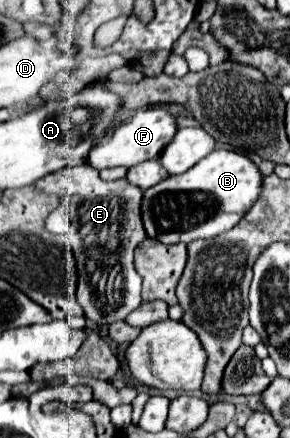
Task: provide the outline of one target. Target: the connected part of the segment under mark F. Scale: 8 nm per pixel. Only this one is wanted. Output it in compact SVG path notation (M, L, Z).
M164 108L138 110L128 122L114 128L110 134L104 136L102 142L98 142L90 150L88 164L92 164L98 170L110 168L110 166L126 166L126 168L136 166L144 160L158 158L162 154L162 148L166 148L166 144L170 144L174 134L176 134L176 120L168 110L164 110Z

